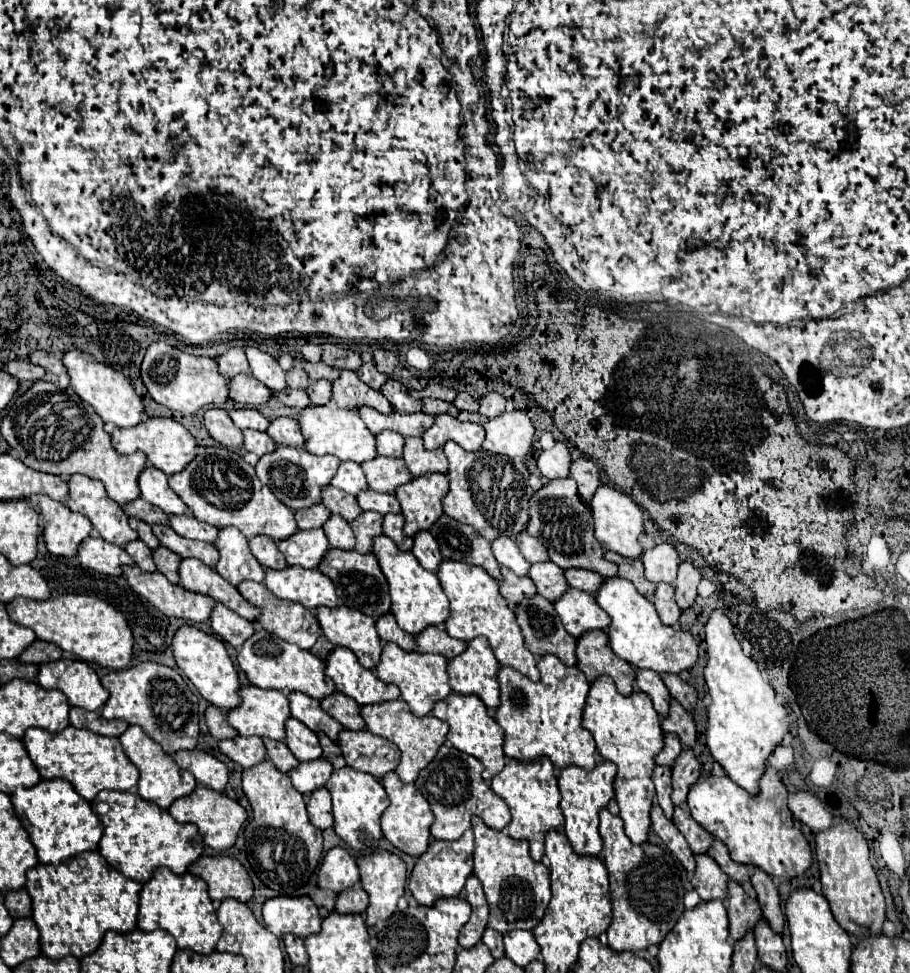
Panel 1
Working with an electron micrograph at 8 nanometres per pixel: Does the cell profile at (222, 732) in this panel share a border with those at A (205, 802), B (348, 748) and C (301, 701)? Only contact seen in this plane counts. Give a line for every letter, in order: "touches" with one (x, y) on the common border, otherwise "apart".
A: apart
B: apart
C: apart

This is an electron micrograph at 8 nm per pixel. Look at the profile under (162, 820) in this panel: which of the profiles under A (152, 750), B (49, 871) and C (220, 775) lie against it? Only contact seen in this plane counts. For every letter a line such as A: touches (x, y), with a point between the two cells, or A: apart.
A: touches (149, 801)
B: touches (119, 869)
C: apart

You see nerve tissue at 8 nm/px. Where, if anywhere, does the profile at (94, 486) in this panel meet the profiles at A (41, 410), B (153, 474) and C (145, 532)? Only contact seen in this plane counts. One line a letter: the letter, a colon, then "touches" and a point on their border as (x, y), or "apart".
A: touches (101, 482)
B: apart
C: touches (132, 528)

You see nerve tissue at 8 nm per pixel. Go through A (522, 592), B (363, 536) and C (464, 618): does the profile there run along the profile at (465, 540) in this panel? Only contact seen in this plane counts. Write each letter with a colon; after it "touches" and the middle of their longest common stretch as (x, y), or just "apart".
A: touches (501, 574)
B: apart
C: touches (474, 565)

